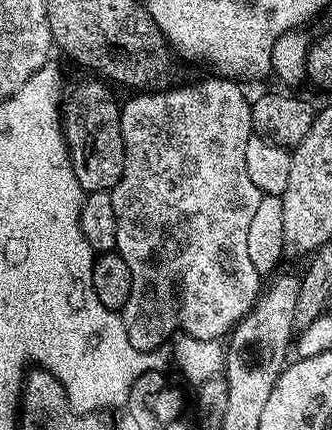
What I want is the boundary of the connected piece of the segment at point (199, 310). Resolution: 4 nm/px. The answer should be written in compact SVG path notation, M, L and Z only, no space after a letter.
M210 76L204 82L195 82L192 86L181 86L177 90L155 92L139 92L136 98L122 103L121 140L125 144L125 172L121 180L110 191L113 208L117 216L117 244L115 250L129 264L129 276L133 276L133 288L129 292L129 300L123 305L121 317L125 324L125 332L129 332L129 344L138 350L160 349L168 340L178 334L188 334L201 340L214 342L230 335L235 326L255 305L261 294L259 282L261 276L253 263L249 261L249 251L245 244L245 235L249 232L249 223L257 212L257 204L261 204L263 195L259 193L257 184L249 180L249 171L245 165L245 148L253 137L251 128L251 102L243 95L238 81L222 76Z

